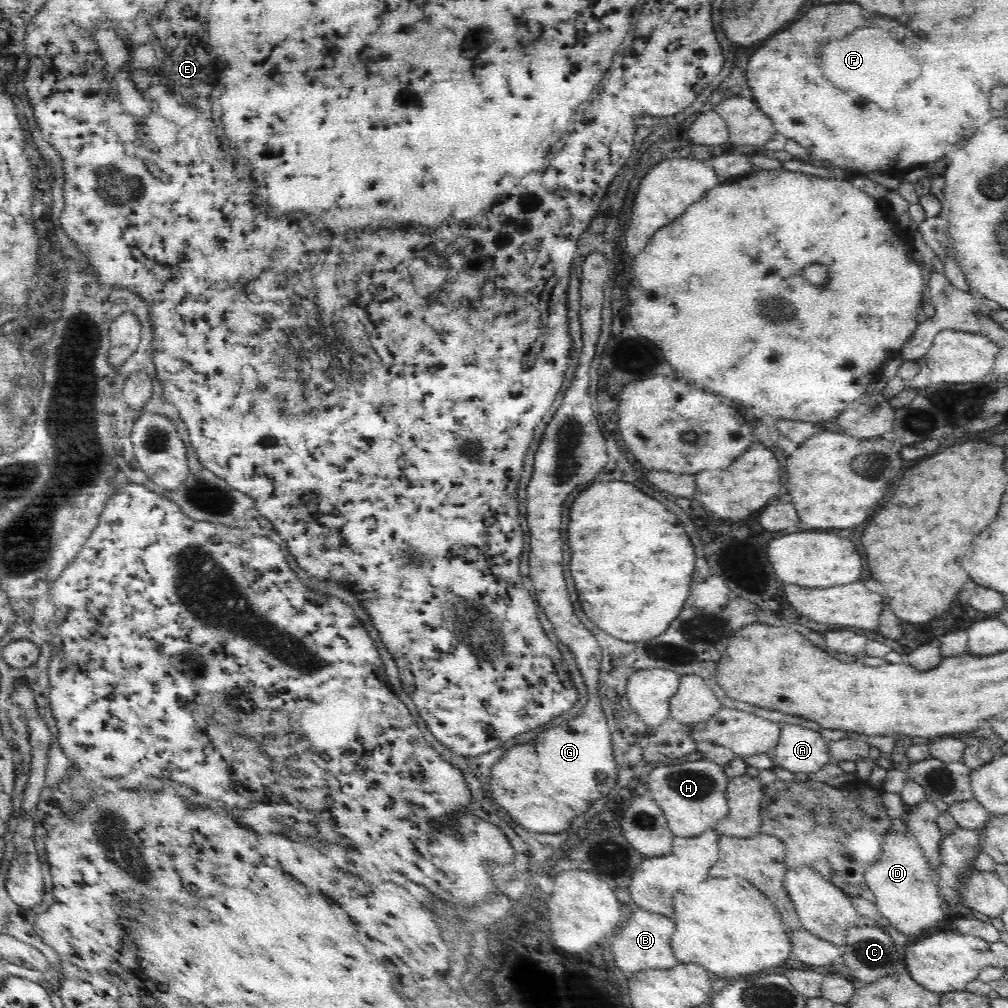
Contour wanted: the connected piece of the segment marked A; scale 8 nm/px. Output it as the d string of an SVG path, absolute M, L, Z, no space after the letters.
M781 724L777 744L769 750L768 756L774 767L782 766L793 774L818 772L828 764L827 742L816 731L800 725Z

